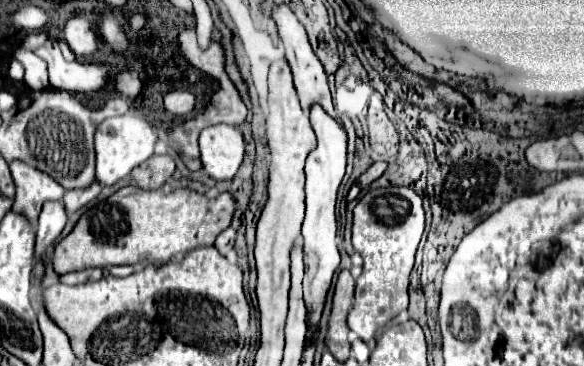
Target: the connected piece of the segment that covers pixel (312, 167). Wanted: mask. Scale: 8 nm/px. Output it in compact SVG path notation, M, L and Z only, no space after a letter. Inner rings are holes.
M317 104L311 106L309 112L311 128L317 136L317 146L309 152L305 164L305 192L307 192L307 212L303 220L303 240L305 240L305 278L303 278L303 300L307 308L307 336L305 348L311 344L315 332L319 330L319 320L323 314L325 298L331 288L333 272L337 270L341 256L337 250L337 220L335 220L335 206L337 206L337 190L345 176L347 168L347 130L341 126L333 116L323 112Z

